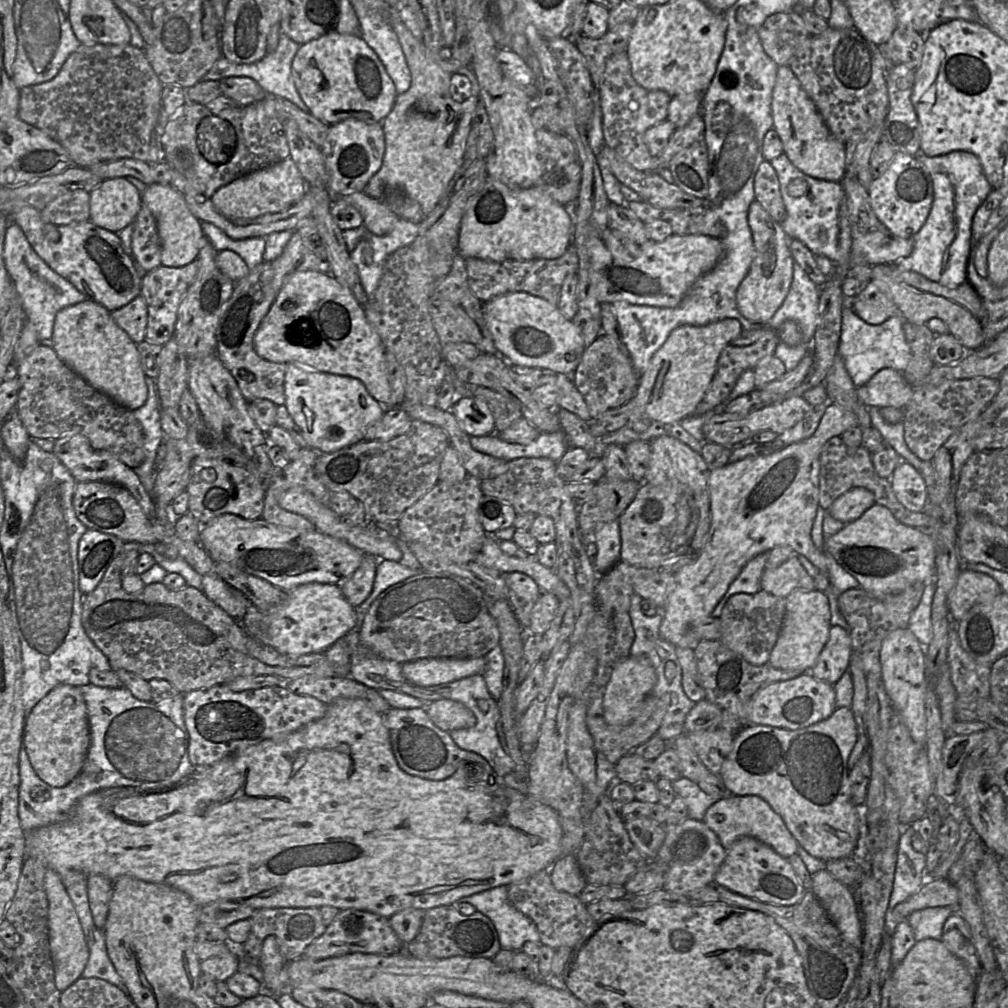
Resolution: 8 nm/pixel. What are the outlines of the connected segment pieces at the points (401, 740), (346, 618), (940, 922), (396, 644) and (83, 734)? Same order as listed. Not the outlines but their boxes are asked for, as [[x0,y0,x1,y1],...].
[[384,708,506,785],[231,584,356,665],[907,906,957,941],[358,572,500,664],[23,684,91,787]]

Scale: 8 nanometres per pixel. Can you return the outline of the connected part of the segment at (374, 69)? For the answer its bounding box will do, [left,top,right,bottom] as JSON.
[291,32,397,125]

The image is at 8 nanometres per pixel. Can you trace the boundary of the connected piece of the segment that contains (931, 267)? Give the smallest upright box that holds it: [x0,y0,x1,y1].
[888,151,994,287]

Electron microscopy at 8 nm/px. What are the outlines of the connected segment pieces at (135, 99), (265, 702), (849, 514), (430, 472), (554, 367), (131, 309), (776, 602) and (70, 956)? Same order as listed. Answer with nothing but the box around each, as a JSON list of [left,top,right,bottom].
[[18,44,163,168],[183,683,328,772],[826,487,874,524],[315,420,447,522],[482,291,586,375],[111,294,148,345],[719,590,785,666],[45,868,89,992]]

